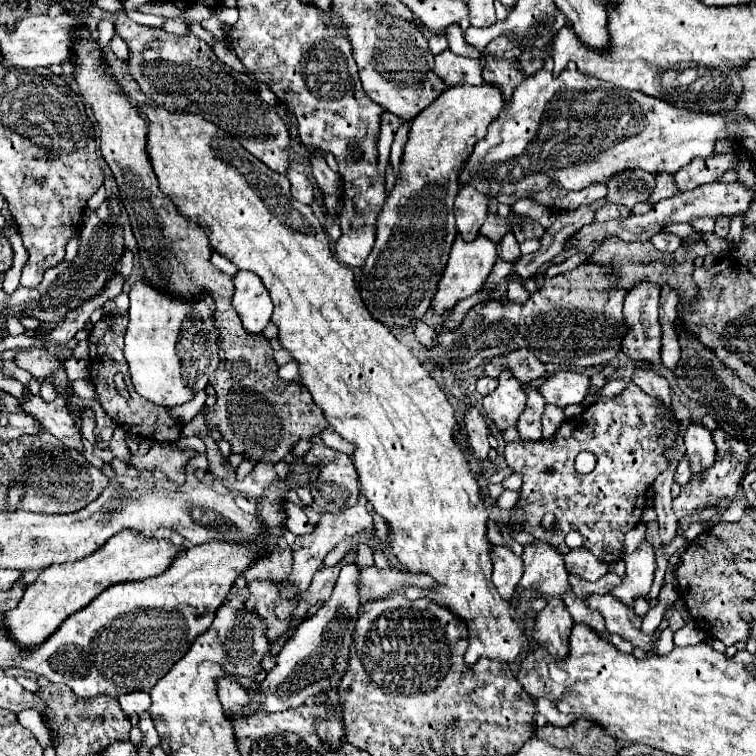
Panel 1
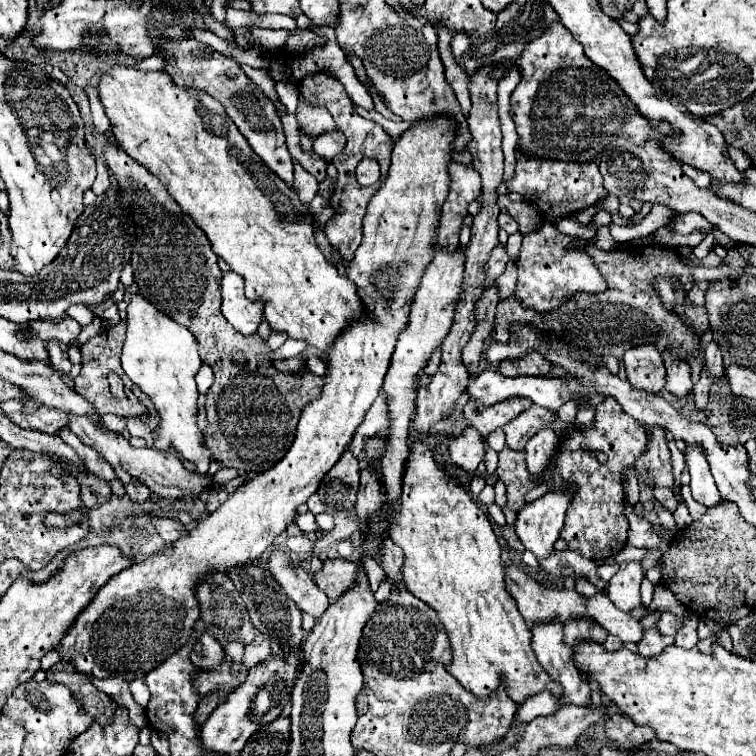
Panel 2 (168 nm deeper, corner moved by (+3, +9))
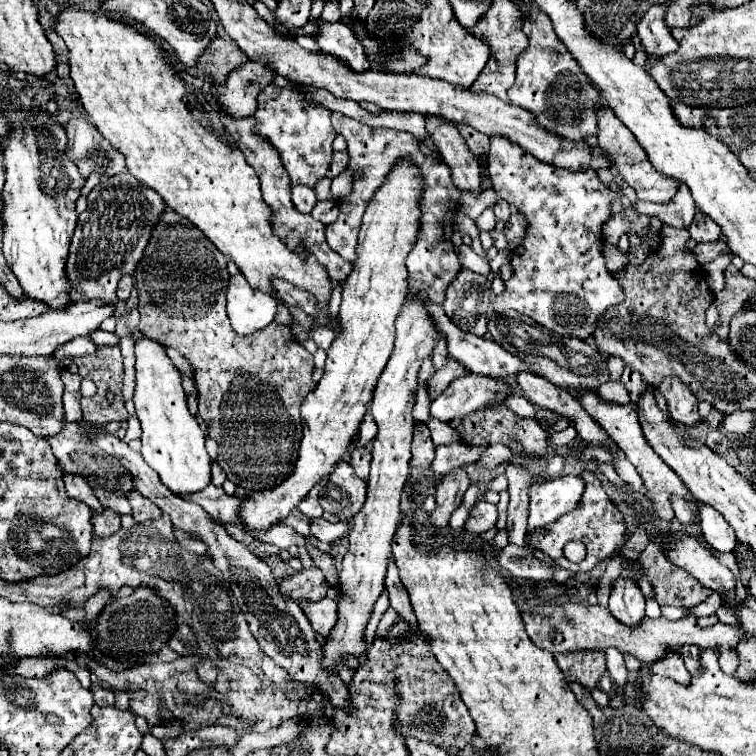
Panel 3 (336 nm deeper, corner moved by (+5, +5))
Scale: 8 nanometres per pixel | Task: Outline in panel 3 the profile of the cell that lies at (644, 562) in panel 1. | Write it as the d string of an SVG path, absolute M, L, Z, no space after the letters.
M620 577L610 593L608 611L624 625L638 627L644 619L644 595L634 581Z

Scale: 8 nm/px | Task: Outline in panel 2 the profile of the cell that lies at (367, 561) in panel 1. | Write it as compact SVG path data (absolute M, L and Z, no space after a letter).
M363 558L363 564L367 570L371 590L375 593L384 579L384 570L374 559Z

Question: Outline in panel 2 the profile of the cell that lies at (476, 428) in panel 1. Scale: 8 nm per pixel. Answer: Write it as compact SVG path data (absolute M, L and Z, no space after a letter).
M466 427L460 437L452 439L448 451L458 467L468 473L474 473L478 463L484 459L484 437L478 431Z

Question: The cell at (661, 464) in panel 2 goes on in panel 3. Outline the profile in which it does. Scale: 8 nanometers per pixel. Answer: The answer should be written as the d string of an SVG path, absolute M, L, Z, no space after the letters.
M672 497L672 505L674 505L674 511L676 511L676 519L682 523L682 525L696 525L698 523L698 517L694 515L692 507L688 507L688 503L680 497Z

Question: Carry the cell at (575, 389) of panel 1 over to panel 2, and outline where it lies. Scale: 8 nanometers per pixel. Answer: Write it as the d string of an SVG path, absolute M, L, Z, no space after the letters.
M484 371L480 375L476 375L470 383L468 383L468 393L476 399L482 399L484 405L494 405L498 401L504 401L508 397L528 397L530 401L534 401L540 407L558 411L566 401L570 401L570 389L568 389L568 381L564 377L534 377L534 375L504 377L498 371Z

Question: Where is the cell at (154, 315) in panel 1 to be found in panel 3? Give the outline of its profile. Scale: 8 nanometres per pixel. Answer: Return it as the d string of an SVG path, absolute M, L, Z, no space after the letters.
M142 337L136 341L136 391L134 391L136 415L142 425L142 457L158 473L162 485L166 485L174 495L188 495L202 491L210 485L210 457L204 447L204 431L198 421L188 413L186 393L180 383L180 373L168 359L164 347L158 341Z

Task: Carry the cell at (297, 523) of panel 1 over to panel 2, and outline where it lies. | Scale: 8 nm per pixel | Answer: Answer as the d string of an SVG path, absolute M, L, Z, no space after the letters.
M306 511L304 515L300 513L298 517L296 517L296 525L304 531L304 533L310 533L310 531L318 531L318 525L316 525L316 521L314 521L314 515L310 513L310 511Z

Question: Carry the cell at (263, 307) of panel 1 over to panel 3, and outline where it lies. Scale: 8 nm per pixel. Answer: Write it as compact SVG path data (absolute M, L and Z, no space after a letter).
M242 273L230 279L228 319L236 333L250 335L270 325L278 313L278 301L272 295L254 291Z

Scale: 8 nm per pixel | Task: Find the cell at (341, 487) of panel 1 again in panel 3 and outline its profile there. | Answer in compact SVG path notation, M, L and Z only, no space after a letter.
M340 463L328 481L328 485L320 491L320 505L326 513L336 515L338 519L352 519L364 505L366 499L366 481L354 475L350 463Z

